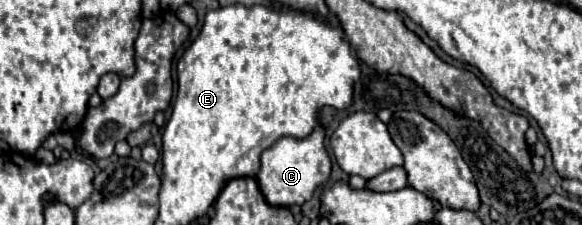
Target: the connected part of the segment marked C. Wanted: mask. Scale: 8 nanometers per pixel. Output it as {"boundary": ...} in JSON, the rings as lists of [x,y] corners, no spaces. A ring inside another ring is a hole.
{"boundary":[[[316,127],[314,133],[302,141],[292,137],[282,137],[272,147],[268,147],[262,153],[256,181],[270,205],[290,207],[290,205],[302,205],[310,201],[316,187],[330,177],[330,169],[332,169],[330,157],[324,149],[324,129]]]}

